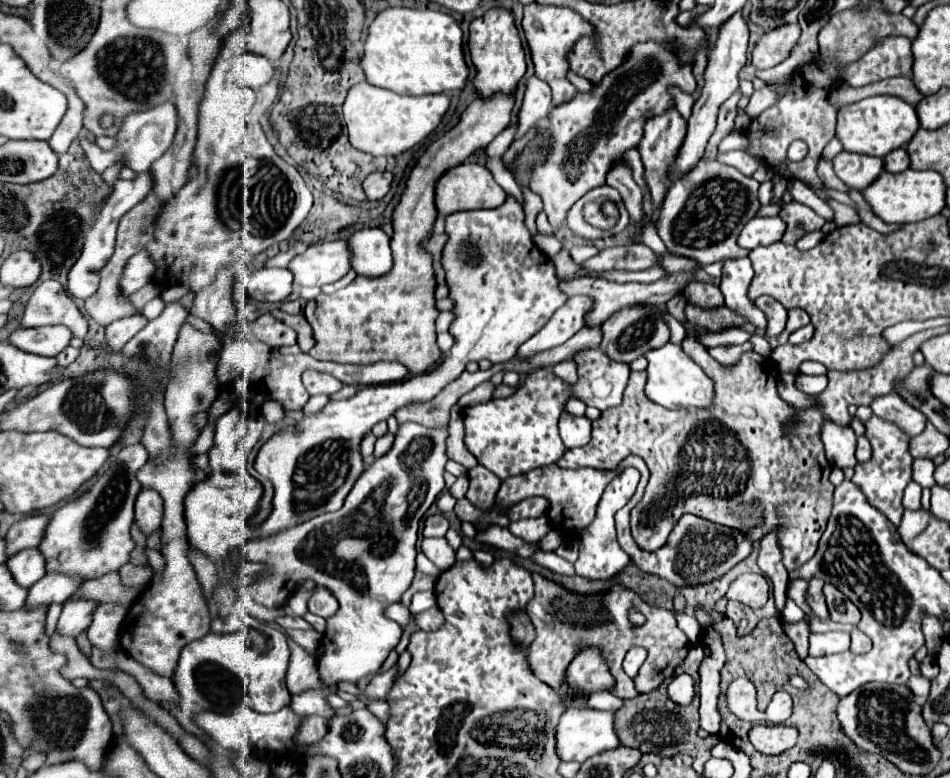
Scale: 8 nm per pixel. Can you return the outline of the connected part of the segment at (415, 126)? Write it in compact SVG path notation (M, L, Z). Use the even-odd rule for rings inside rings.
M360 82L350 88L344 102L344 120L350 134L350 144L356 150L372 156L400 156L420 144L440 122L450 108L448 94L432 96L400 96L396 92Z

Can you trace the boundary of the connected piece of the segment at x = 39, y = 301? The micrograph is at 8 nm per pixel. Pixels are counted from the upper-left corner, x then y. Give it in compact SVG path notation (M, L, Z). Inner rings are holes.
M46 280L34 290L22 318L24 328L38 328L48 324L64 324L78 338L84 338L88 332L86 318L80 314L78 306L66 294L62 284L54 280Z

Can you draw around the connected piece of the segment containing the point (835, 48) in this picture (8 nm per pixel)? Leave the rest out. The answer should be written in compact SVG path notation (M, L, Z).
M882 2L872 4L868 12L858 12L858 10L838 12L838 14L834 14L834 18L828 20L828 24L818 34L818 44L820 44L818 58L820 58L820 62L836 60L840 64L840 68L844 68L850 62L854 62L856 56L866 54L866 50L870 50L870 46L876 46L886 36L906 36L906 38L914 40L918 36L918 26L902 14L898 14L898 16L886 14L882 10Z

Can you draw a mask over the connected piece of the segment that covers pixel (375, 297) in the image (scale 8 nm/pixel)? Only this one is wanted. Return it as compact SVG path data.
M498 92L488 98L474 100L464 110L460 122L450 132L446 132L446 136L432 142L430 148L420 156L418 164L410 172L410 178L406 182L406 190L400 198L400 204L394 210L394 238L390 240L392 254L394 254L392 272L382 278L374 278L374 280L358 276L344 290L338 290L332 296L320 294L318 298L308 302L304 316L306 316L308 324L312 326L314 338L316 338L316 346L308 352L312 358L326 360L326 362L338 362L338 364L374 364L380 360L396 360L396 362L408 366L410 374L424 374L440 360L442 352L436 344L436 328L434 328L434 320L438 316L436 300L434 300L434 268L432 268L430 254L420 248L420 242L430 238L430 230L432 230L432 224L438 214L436 204L434 204L434 188L436 188L438 178L446 170L462 164L474 150L486 148L496 138L496 134L502 132L510 124L512 108L514 108L514 94Z

